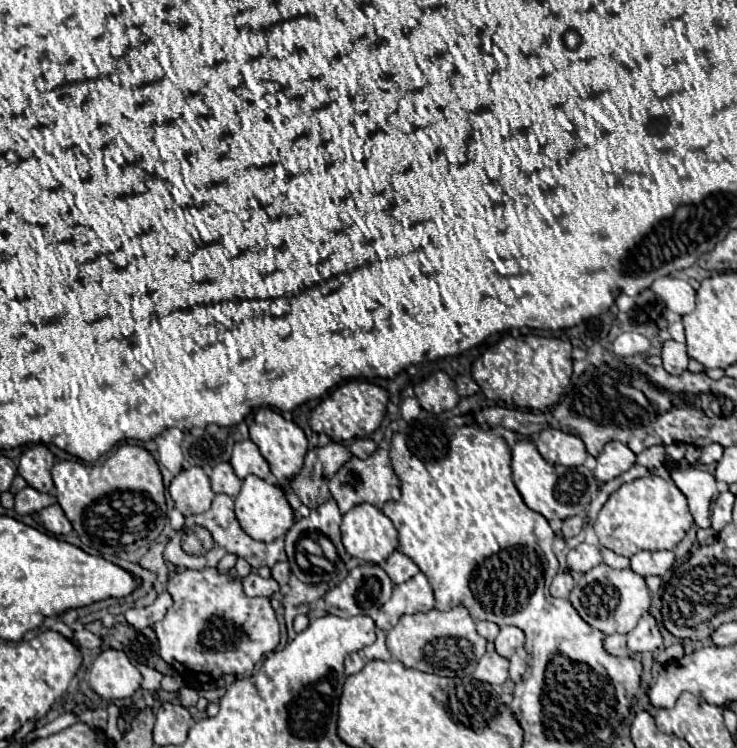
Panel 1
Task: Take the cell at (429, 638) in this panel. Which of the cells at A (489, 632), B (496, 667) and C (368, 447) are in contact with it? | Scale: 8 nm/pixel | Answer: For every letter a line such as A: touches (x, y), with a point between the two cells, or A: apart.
A: touches (479, 633)
B: touches (478, 662)
C: apart

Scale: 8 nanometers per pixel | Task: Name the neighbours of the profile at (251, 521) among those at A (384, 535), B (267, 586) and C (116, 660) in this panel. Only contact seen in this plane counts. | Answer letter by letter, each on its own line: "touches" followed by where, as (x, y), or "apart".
A: apart
B: apart
C: apart

